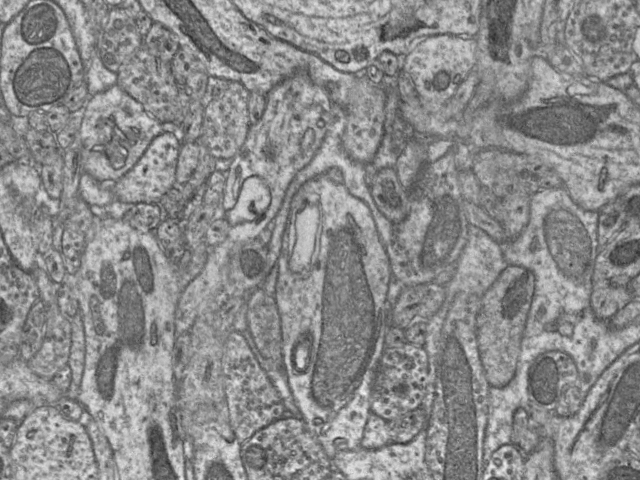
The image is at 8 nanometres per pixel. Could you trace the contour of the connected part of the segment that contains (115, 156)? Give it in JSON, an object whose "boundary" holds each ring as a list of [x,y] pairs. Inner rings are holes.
{"boundary":[[[115,84],[90,96],[79,133],[82,140],[82,170],[98,181],[117,181],[140,159],[154,137],[162,133],[161,122]]]}

